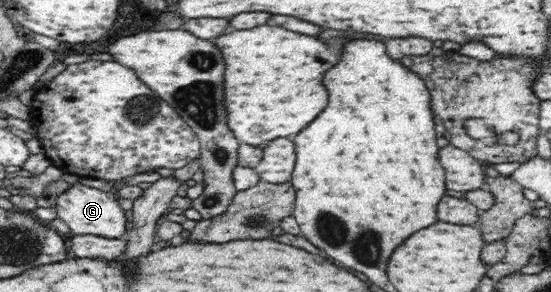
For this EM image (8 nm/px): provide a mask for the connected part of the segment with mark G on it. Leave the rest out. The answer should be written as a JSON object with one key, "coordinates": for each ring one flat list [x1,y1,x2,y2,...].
{"coordinates":[[76,183,56,198,57,216,67,224,75,235,93,235,105,239,124,238,127,230,127,216,119,201,98,188]]}

